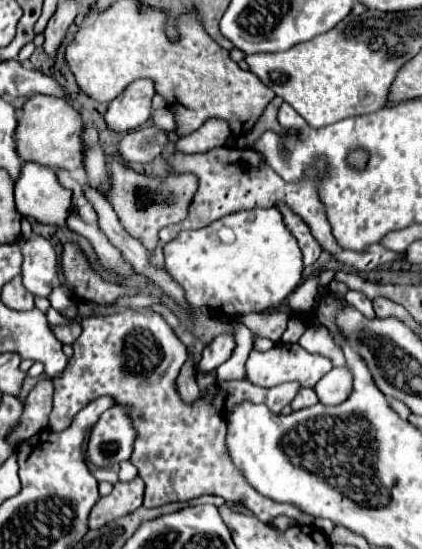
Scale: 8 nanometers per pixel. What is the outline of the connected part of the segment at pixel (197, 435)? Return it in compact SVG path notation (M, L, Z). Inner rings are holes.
M128 308L112 316L104 318L84 318L82 320L82 334L72 344L74 356L68 360L66 370L54 378L54 410L50 414L48 428L54 432L60 432L70 426L72 418L90 404L90 400L96 400L100 396L112 396L118 404L130 406L130 414L136 426L136 442L134 452L130 456L130 462L138 468L140 478L146 482L146 494L144 494L144 506L146 508L158 508L162 504L170 502L186 502L192 498L198 498L202 494L216 494L222 496L226 502L242 504L246 506L256 518L262 522L272 522L276 516L288 516L296 520L298 524L314 524L316 518L306 516L306 512L298 512L294 504L280 504L274 502L262 494L258 494L244 476L230 464L230 458L226 456L226 422L220 416L220 412L212 406L212 398L208 392L202 392L200 398L192 404L186 404L176 390L176 378L180 374L182 364L186 362L186 346L178 340L174 330L168 326L168 322L154 312L152 308ZM148 338L156 344L158 360L150 358L148 354Z

